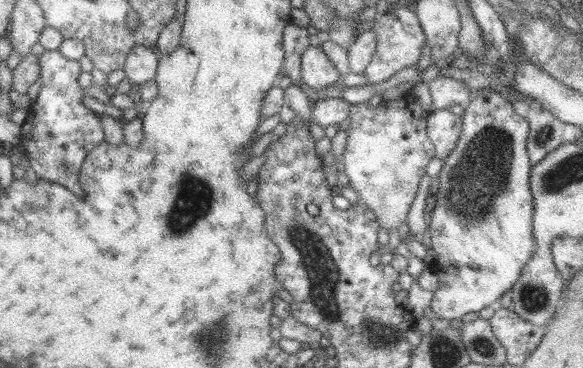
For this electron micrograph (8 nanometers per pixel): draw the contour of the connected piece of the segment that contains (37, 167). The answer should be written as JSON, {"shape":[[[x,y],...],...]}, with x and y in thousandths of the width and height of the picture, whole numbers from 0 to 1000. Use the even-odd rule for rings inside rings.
{"shape":[[[77,136],[65,155],[69,171],[67,217],[72,220],[72,236],[62,272],[57,272],[50,291],[45,326],[36,342],[36,391],[45,408],[48,432],[51,432],[50,448],[58,459],[65,489],[103,500],[137,535],[142,530],[142,514],[136,497],[137,457],[141,457],[151,413],[178,380],[175,318],[142,280],[144,247],[134,226],[141,188],[134,166],[113,160],[99,136]]]}

